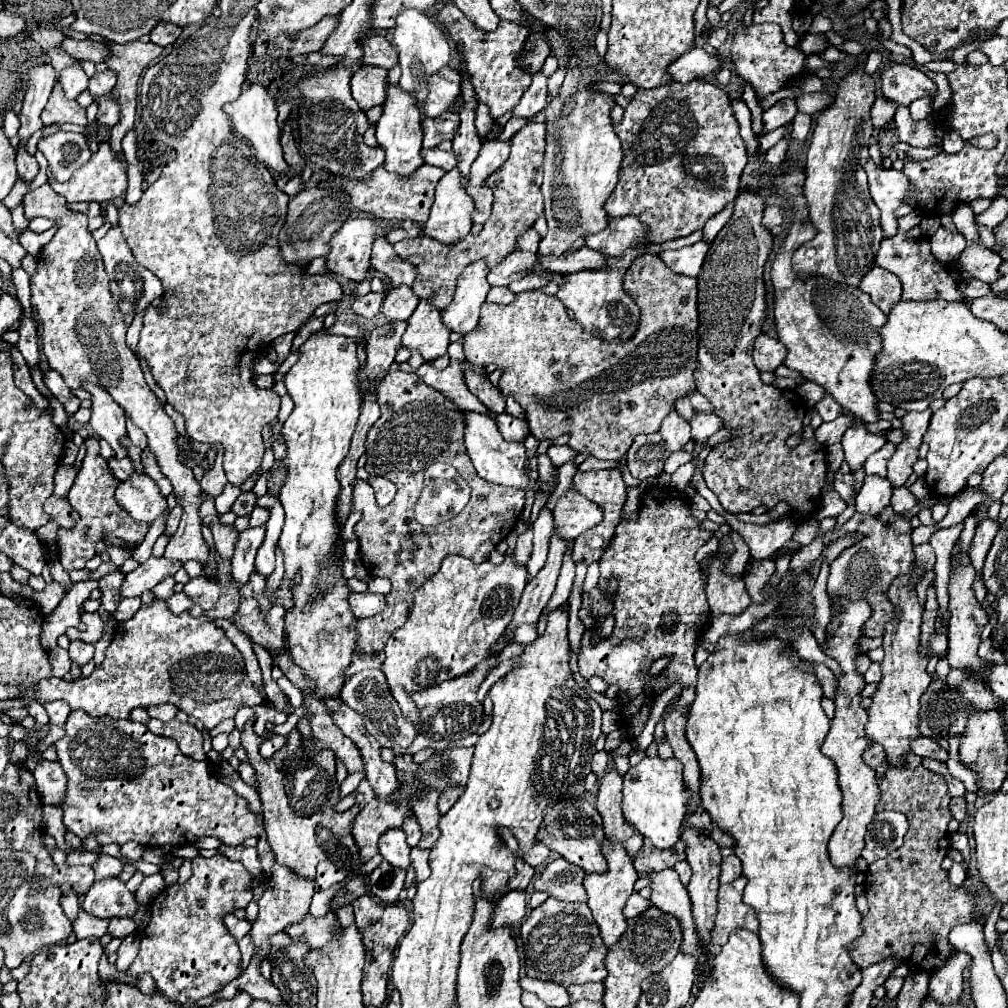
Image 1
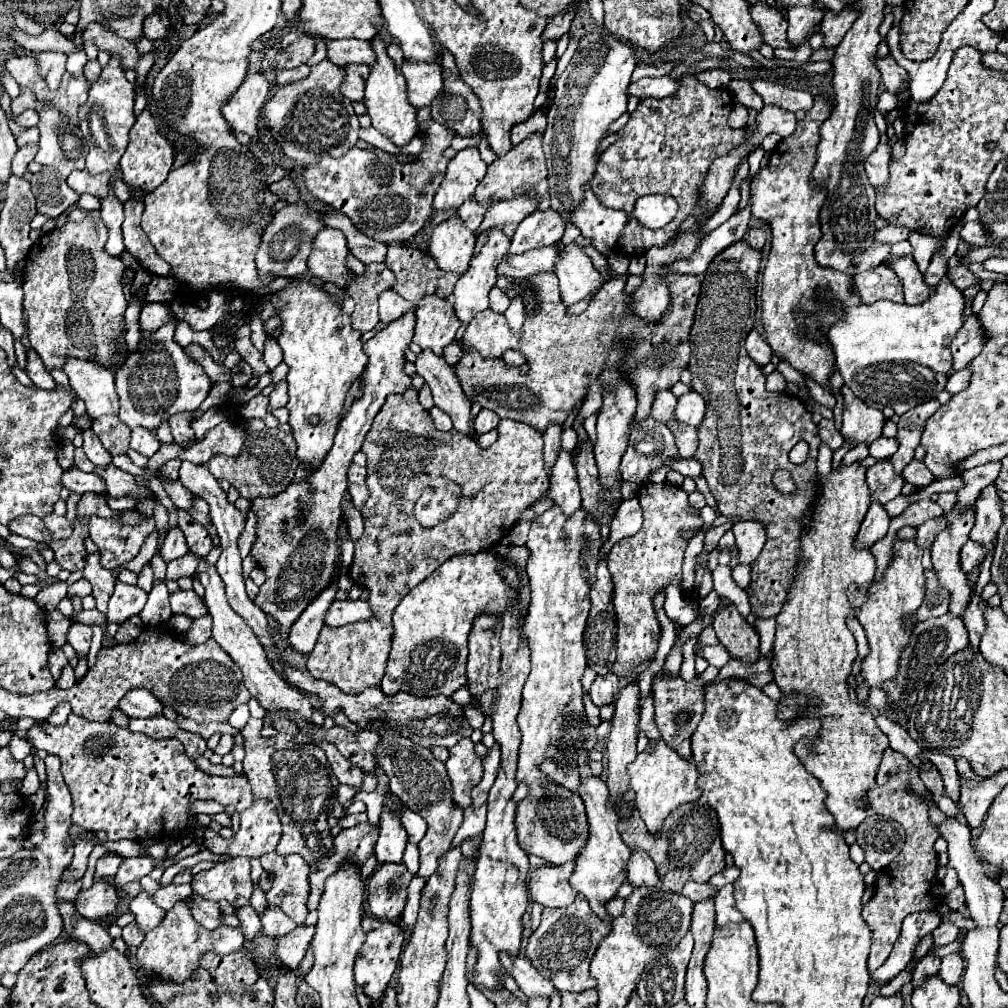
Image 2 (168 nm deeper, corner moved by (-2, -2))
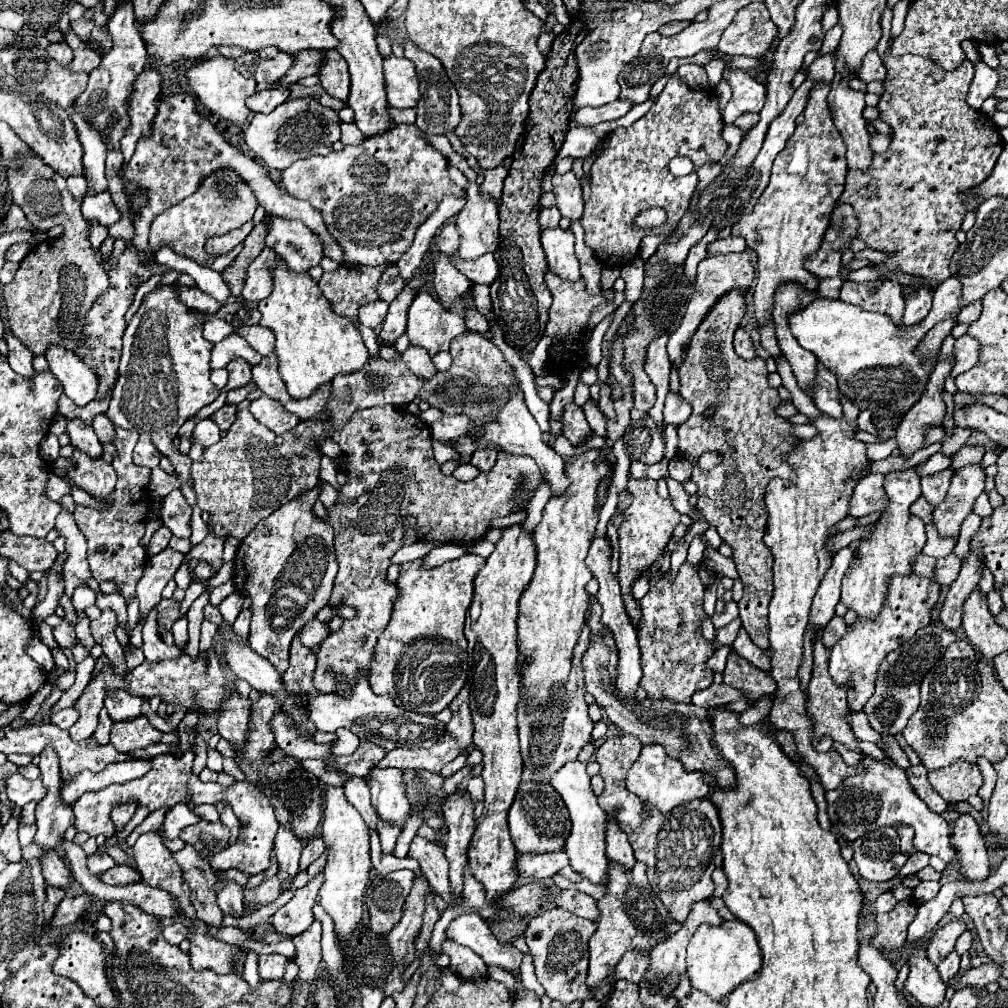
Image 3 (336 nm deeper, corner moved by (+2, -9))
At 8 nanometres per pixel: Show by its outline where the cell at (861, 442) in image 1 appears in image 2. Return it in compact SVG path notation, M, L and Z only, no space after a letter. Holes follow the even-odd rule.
M847 385L841 387L843 395L843 435L857 443L873 443L881 437L883 423L887 421L885 415L877 409L867 407L859 401Z

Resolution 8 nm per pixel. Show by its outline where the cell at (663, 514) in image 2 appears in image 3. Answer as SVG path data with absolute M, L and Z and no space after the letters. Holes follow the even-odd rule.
M629 476L627 490L633 494L633 502L625 510L627 522L623 522L623 526L617 530L619 532L619 552L621 552L621 558L619 558L619 582L621 582L621 592L623 592L623 602L625 602L627 616L631 618L633 626L639 626L641 612L639 612L639 602L631 594L633 584L653 562L657 562L661 558L667 542L673 536L675 526L679 524L681 514L673 508L671 498L661 498L657 494L657 480L651 480L651 478L637 480L637 478Z

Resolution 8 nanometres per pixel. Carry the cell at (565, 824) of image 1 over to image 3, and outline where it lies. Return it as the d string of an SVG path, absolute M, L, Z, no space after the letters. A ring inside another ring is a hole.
M521 782L515 802L509 810L509 832L517 854L541 854L557 852L567 840L571 828L571 818L567 816L567 806L561 796L547 782Z

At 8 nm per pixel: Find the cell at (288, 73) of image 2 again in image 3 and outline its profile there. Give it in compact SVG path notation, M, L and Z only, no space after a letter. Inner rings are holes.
M269 86L269 88L261 88L257 90L251 98L249 98L249 108L253 112L271 112L275 106L279 106L281 102L285 102L291 96L291 86Z

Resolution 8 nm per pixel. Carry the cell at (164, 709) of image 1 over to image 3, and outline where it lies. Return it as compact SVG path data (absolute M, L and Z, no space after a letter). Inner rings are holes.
M111 690L105 698L105 708L113 722L123 722L141 716L143 702L143 696L131 696L125 690Z

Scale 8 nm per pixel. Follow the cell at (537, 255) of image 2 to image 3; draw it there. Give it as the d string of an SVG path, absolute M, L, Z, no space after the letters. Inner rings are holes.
M457 254L453 256L455 266L473 282L473 284L487 284L491 286L495 282L495 278L499 278L499 264L493 258L493 254L485 254L479 260L471 260L465 262L461 260Z

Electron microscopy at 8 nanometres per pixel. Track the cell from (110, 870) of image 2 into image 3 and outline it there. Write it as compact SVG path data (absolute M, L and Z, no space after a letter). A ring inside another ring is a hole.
M93 854L93 856L89 856L87 866L89 866L89 870L91 870L95 876L99 876L99 874L103 874L107 868L113 868L113 866L115 866L115 860L113 860L109 854Z

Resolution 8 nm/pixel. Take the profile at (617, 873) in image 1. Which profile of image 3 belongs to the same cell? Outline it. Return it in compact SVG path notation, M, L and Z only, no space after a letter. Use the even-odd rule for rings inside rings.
M579 760L567 762L559 772L551 776L549 782L563 798L569 816L571 816L571 834L565 842L565 854L569 856L571 868L579 872L583 878L587 878L593 884L605 884L607 880L607 868L609 860L605 856L605 826L607 826L607 812L597 804L597 796L591 790L589 774L585 772L585 764Z

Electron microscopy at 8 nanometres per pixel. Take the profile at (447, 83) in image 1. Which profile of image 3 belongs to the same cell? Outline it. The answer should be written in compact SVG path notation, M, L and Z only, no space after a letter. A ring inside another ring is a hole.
M389 56L385 58L385 82L387 82L387 100L389 106L405 110L405 108L415 108L415 104L419 102L419 74L415 72L415 64L411 64L411 60L407 58L397 58L397 56Z

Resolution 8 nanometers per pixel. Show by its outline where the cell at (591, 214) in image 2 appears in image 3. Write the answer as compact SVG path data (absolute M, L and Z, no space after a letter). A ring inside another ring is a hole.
M567 172L565 176L553 176L553 188L557 190L557 208L561 216L575 222L583 218L583 192L581 180Z

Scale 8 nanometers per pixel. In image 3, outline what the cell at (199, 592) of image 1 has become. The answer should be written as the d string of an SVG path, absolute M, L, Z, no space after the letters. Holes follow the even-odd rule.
M169 598L169 600L161 600L159 602L159 624L165 624L167 628L171 628L171 624L179 618L179 616L183 616L181 614L181 602L177 602L177 600L173 600L173 598Z

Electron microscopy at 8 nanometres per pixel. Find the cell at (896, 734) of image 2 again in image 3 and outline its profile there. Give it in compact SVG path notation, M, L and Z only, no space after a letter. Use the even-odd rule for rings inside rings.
M855 712L851 716L851 728L855 732L855 736L859 736L859 740L867 740L867 742L875 742L881 744L881 734L877 734L871 724L867 724L867 714L863 712Z

